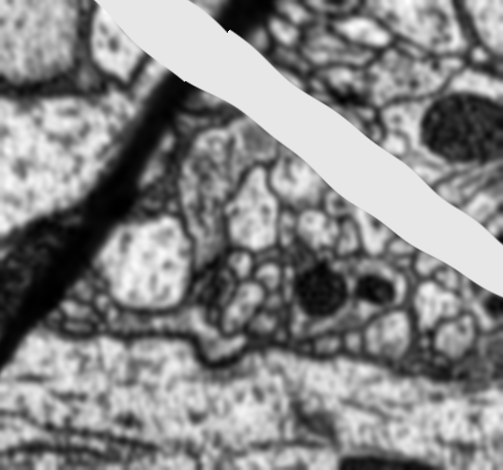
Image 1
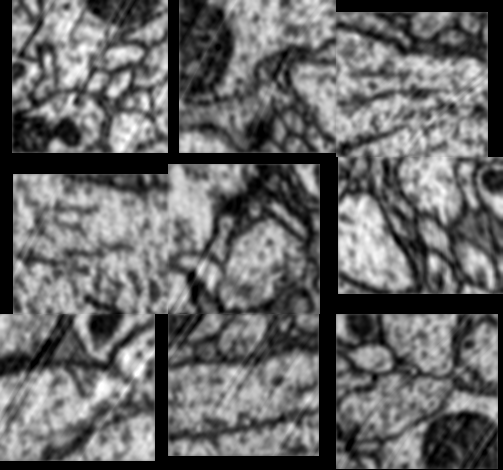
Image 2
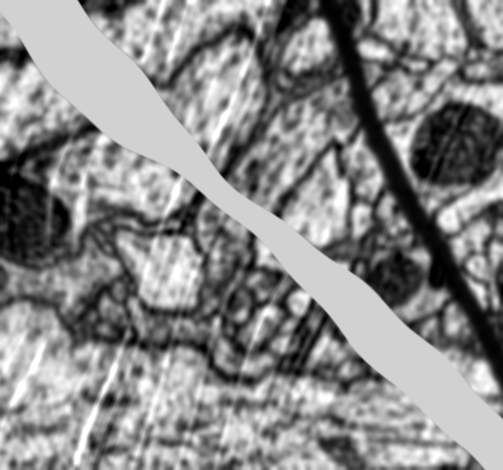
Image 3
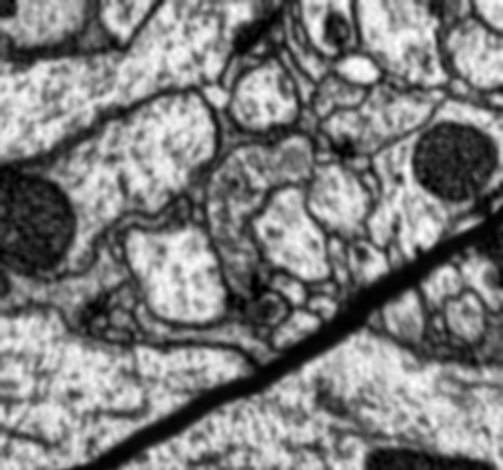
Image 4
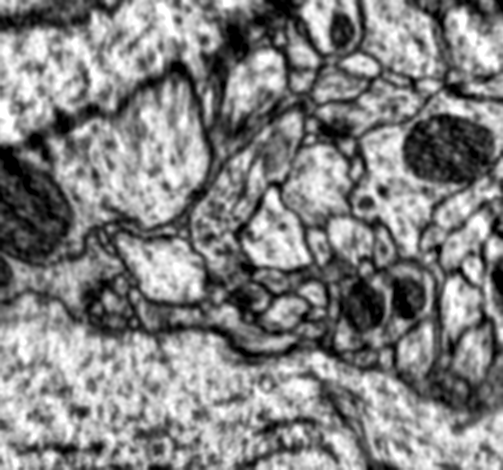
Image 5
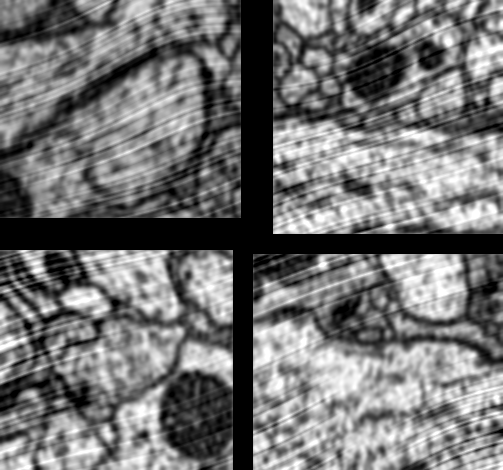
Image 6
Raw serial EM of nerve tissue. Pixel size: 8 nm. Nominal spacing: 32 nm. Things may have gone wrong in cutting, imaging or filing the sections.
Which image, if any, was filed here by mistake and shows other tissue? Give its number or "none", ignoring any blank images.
none

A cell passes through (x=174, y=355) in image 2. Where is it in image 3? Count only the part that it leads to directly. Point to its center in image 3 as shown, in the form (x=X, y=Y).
(x=352, y=369)

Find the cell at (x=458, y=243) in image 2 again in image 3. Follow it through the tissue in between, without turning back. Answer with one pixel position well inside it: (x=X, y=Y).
(x=300, y=298)

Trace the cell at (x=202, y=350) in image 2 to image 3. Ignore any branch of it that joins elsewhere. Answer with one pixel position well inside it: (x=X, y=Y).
(x=428, y=329)

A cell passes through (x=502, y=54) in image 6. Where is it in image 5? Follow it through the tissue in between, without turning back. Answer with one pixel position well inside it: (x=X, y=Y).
(x=459, y=305)

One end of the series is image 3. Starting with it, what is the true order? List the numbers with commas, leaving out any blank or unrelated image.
3, 5, 1, 4, 6, 2

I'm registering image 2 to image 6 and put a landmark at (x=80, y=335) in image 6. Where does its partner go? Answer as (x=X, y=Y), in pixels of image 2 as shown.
(x=361, y=387)

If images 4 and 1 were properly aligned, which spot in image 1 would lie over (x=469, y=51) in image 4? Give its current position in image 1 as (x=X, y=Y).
(x=487, y=14)

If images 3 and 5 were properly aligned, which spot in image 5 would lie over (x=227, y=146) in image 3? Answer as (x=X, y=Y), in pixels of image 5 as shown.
(x=189, y=187)

